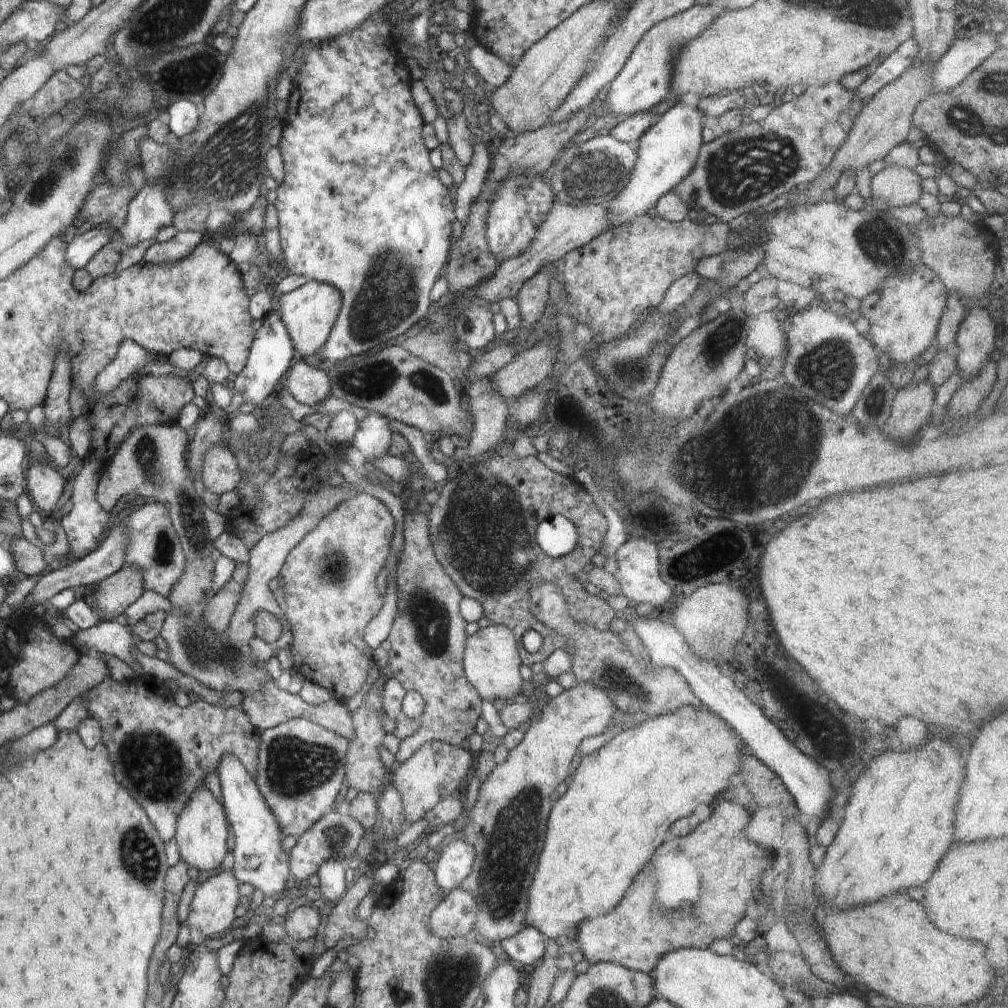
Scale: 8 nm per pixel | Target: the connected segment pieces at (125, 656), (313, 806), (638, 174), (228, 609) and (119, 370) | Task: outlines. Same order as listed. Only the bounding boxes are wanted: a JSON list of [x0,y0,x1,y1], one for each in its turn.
[[73,621,144,676],[254,718,348,839],[608,102,710,228],[204,584,241,634],[94,340,154,398]]

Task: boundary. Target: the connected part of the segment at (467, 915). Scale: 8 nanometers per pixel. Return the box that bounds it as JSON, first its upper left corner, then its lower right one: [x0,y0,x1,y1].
[430,886,476,938]

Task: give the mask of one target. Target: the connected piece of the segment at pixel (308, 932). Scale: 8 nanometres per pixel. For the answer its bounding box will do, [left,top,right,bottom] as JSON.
[282,905,320,941]

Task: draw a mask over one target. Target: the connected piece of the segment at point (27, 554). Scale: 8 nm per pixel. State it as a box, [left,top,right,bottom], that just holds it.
[6,536,51,577]

